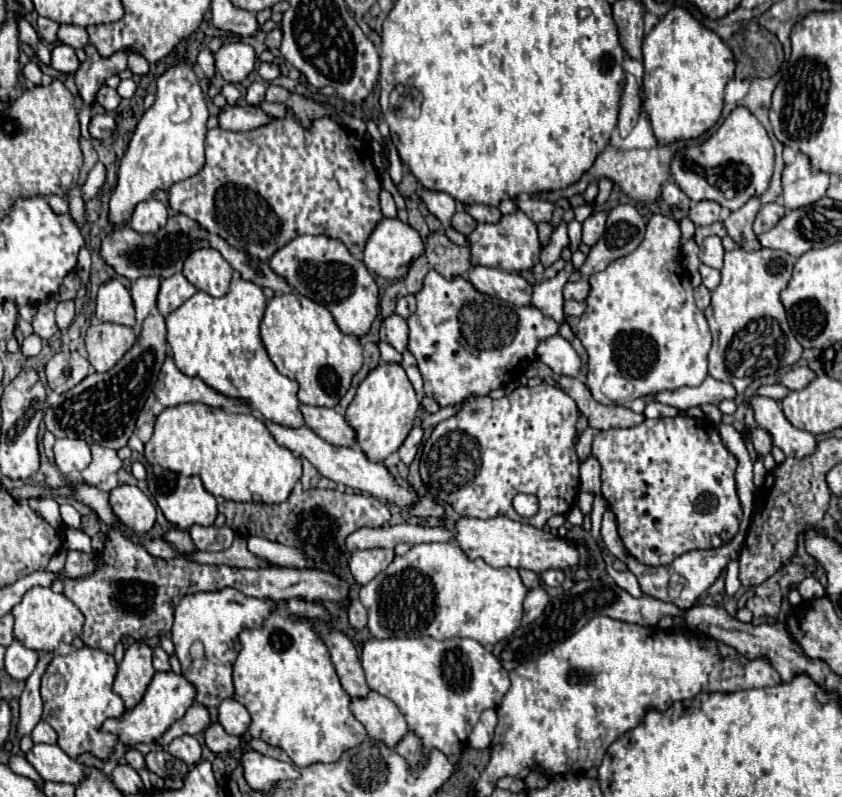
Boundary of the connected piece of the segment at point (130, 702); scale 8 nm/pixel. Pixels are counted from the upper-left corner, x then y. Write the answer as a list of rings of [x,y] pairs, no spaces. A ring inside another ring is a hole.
[[[133,643],[119,663],[119,671],[113,683],[113,691],[123,699],[127,709],[133,709],[143,699],[153,673],[155,669],[151,665],[151,647],[145,643]]]

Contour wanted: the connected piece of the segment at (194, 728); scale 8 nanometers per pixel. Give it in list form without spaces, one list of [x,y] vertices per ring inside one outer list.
[[[193,705],[193,707],[185,713],[185,717],[179,719],[179,721],[175,721],[175,723],[165,731],[165,735],[163,735],[157,743],[163,745],[163,747],[167,747],[175,737],[181,737],[181,735],[185,735],[185,733],[197,735],[197,733],[201,733],[201,731],[207,727],[207,723],[209,723],[209,711],[207,711],[207,707],[203,707],[203,705]]]

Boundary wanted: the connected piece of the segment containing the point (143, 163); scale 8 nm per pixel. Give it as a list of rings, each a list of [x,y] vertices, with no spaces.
[[[175,65],[157,79],[157,99],[141,117],[129,149],[121,159],[117,187],[109,201],[109,221],[113,227],[123,227],[133,215],[133,207],[151,199],[155,191],[167,191],[173,183],[189,179],[205,167],[205,135],[207,135],[207,105],[201,93],[195,69],[191,65]]]

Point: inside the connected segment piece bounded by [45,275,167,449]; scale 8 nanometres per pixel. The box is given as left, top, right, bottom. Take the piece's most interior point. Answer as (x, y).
(103, 408)

